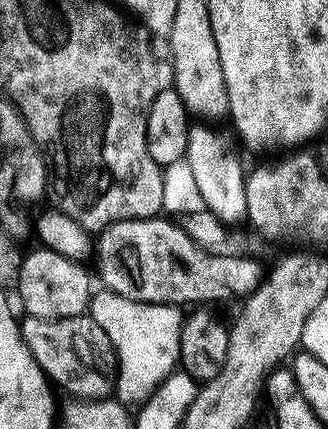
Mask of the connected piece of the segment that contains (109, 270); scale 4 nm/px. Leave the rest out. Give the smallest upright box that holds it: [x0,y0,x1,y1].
[94,216,265,307]

